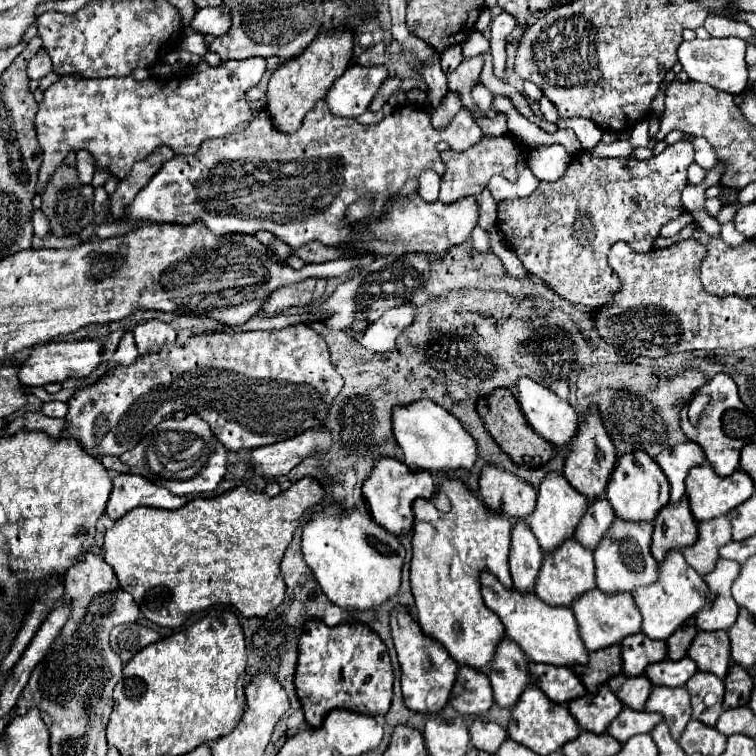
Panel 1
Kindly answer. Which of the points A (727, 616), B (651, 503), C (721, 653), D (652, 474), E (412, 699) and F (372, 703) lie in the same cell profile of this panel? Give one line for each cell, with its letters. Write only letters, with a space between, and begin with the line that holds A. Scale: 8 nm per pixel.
A
B D
C
E
F

